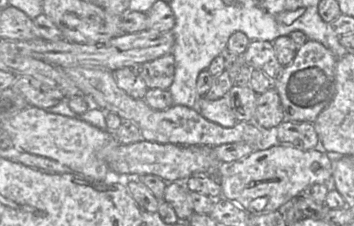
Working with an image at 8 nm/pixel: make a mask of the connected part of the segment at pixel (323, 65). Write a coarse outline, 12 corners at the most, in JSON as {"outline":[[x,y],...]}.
{"outline":[[307,40],[273,82],[284,121],[315,122],[337,60]]}

